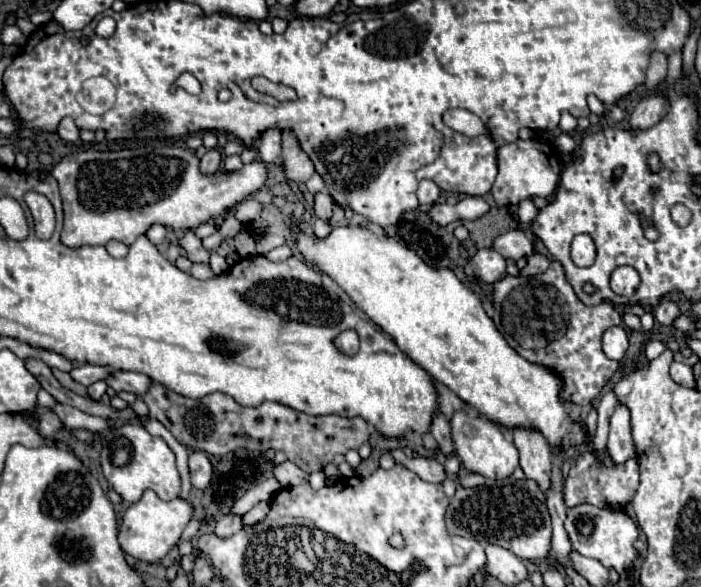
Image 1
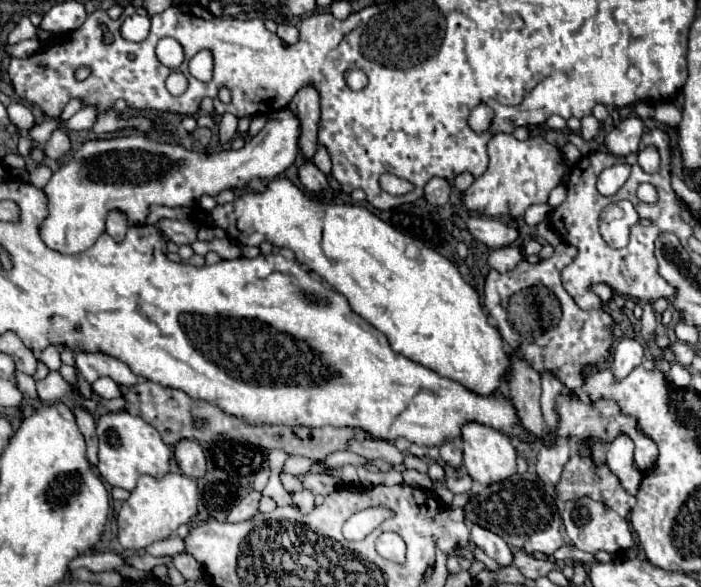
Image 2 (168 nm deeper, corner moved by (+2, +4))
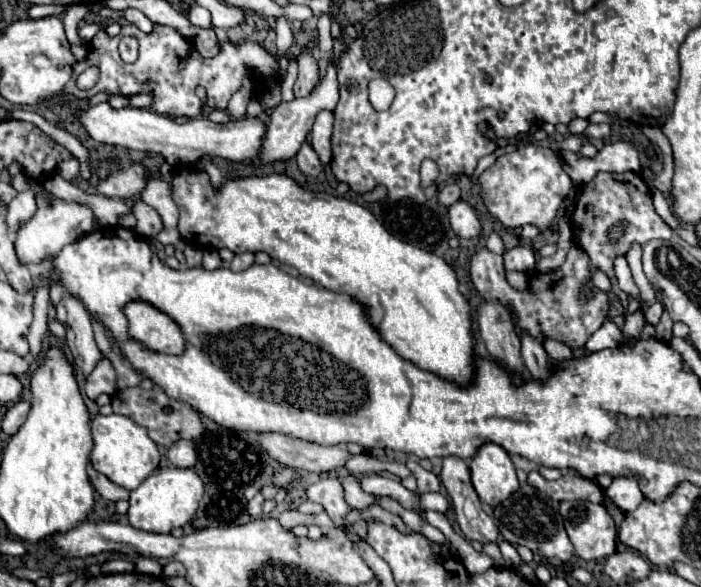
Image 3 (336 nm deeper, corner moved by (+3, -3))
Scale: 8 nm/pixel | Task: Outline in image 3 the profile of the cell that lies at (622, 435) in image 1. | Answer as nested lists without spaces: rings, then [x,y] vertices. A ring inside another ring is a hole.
[[[614,476],[612,484],[606,488],[606,494],[622,512],[636,510],[636,506],[644,500],[634,476]]]

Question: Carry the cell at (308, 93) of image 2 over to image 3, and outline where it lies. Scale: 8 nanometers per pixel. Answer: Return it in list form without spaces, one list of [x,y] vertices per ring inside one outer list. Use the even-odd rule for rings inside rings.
[[[306,48],[298,56],[298,66],[300,66],[300,72],[298,72],[298,80],[294,84],[294,96],[304,98],[304,96],[310,96],[318,84],[318,62],[310,48]]]

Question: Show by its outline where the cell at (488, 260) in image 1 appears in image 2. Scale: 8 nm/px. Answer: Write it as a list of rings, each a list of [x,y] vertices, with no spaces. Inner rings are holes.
[[[509,245],[509,247],[495,249],[495,251],[489,255],[489,267],[497,269],[499,273],[507,273],[507,271],[511,271],[521,259],[523,259],[521,247],[519,247],[519,245]]]

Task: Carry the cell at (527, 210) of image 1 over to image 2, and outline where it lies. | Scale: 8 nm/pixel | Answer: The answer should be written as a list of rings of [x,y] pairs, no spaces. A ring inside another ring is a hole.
[[[533,205],[533,207],[529,207],[527,209],[527,213],[525,213],[525,223],[529,225],[529,227],[535,227],[535,225],[539,225],[539,223],[543,223],[543,221],[549,221],[549,213],[551,213],[551,205]]]

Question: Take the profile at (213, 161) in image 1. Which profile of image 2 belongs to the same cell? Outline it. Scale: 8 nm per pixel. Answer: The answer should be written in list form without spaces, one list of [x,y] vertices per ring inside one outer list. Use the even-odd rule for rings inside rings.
[[[225,113],[223,117],[221,117],[221,123],[219,123],[219,141],[225,145],[225,143],[229,143],[231,139],[233,139],[233,135],[235,135],[235,131],[237,131],[237,117],[235,115],[231,115],[231,113]]]

